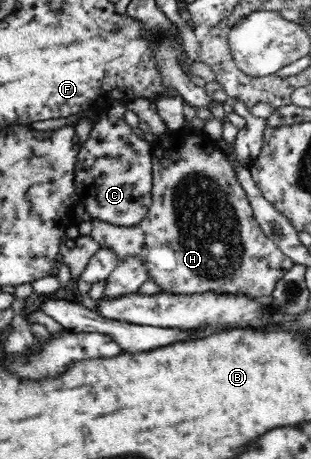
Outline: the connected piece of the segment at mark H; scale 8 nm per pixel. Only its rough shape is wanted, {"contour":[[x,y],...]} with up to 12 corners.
{"contour":[[203,128],[153,140],[153,202],[92,218],[166,294],[270,299],[295,263]]}

